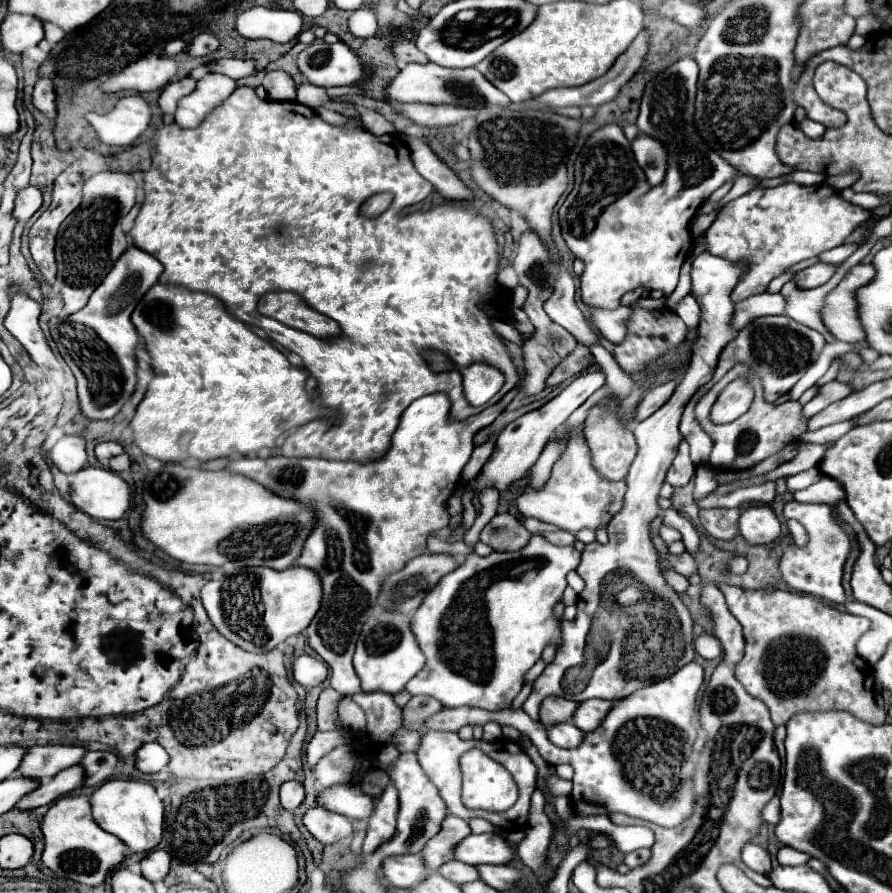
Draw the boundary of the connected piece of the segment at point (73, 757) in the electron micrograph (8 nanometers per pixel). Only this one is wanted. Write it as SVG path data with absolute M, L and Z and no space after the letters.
M45 745L45 747L29 747L21 761L21 769L15 775L21 777L37 777L37 781L45 781L59 771L73 767L81 761L85 749L79 745Z

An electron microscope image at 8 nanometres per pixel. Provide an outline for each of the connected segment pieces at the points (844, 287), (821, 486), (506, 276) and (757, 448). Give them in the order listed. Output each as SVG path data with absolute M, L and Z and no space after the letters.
M857 264L847 271L841 283L825 297L825 307L821 309L823 323L827 331L845 343L859 343L863 341L865 333L857 319L857 305L855 305L855 289L869 283L875 277L875 267L869 264Z
M823 475L821 481L817 481L813 487L805 489L805 491L797 491L793 495L795 501L799 503L827 503L827 505L837 505L837 501L845 499L845 489L843 485L829 477L829 475Z
M505 265L505 267L499 271L499 275L497 275L497 281L499 281L503 287L507 287L507 289L513 289L513 287L517 285L517 273L515 273L513 265Z
M753 383L755 387L755 399L751 409L741 415L737 421L727 425L715 425L711 421L705 421L703 427L707 435L713 439L715 447L711 451L709 463L711 467L725 467L725 469L750 469L777 451L781 451L787 443L795 441L801 433L807 431L807 421L801 415L801 403L789 401L781 405L767 403L763 399L763 387L761 383Z

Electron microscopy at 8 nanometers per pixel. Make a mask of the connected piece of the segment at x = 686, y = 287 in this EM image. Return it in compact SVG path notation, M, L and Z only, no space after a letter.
M685 261L683 267L681 267L681 279L679 279L679 285L677 285L677 289L667 297L667 305L669 305L671 309L675 309L677 301L679 301L683 295L687 295L687 293L691 291L691 277L689 277L689 271L691 271L691 263Z

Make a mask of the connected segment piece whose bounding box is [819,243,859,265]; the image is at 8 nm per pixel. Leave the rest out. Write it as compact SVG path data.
M853 243L853 245L839 245L839 247L831 249L831 251L821 253L821 255L819 255L819 261L831 263L831 265L839 265L839 263L843 263L857 247L859 247L859 243Z

